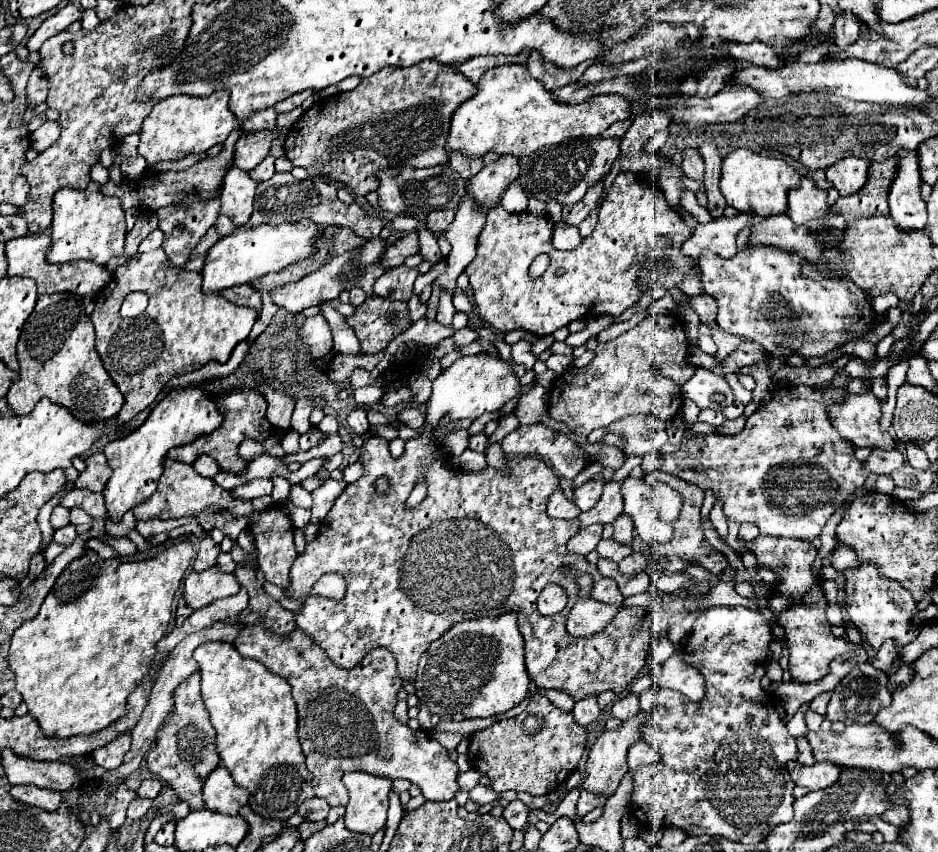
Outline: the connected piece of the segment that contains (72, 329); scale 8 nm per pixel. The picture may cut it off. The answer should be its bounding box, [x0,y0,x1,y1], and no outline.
[5,293,123,421]

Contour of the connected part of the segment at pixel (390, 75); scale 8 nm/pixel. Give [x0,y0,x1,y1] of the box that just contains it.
[285,61,477,195]

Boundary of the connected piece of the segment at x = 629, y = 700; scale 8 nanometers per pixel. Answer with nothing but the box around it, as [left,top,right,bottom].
[611,693,639,721]

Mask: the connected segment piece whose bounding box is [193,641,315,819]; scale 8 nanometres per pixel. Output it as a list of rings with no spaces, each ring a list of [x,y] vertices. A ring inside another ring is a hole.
[[[209,641],[195,649],[195,661],[201,667],[201,697],[217,731],[217,751],[223,767],[229,769],[235,783],[249,791],[249,805],[257,815],[269,819],[289,819],[297,807],[313,797],[311,773],[305,767],[305,757],[297,739],[297,707],[291,695],[291,685],[255,659],[245,659],[231,643]]]

